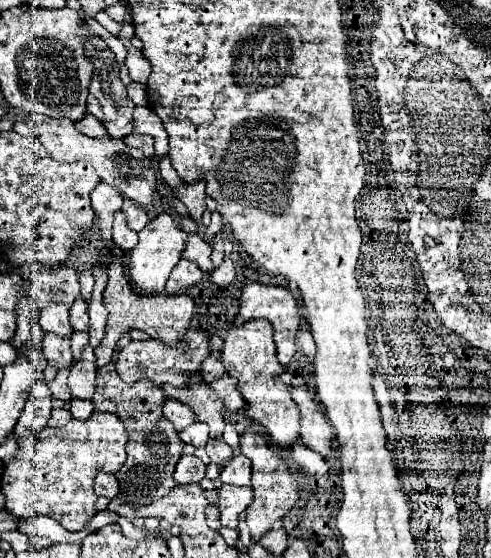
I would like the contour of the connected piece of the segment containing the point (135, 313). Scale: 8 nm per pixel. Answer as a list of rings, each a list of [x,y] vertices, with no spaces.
[[[115,256],[109,264],[109,282],[103,292],[103,302],[109,310],[109,320],[107,320],[107,334],[101,342],[101,346],[95,348],[97,356],[97,366],[105,366],[112,358],[113,351],[123,332],[129,332],[131,328],[139,328],[147,332],[151,338],[157,338],[165,344],[177,344],[183,336],[185,330],[189,328],[189,322],[193,318],[193,298],[187,294],[137,294],[125,274],[123,274],[123,262],[119,256]]]

